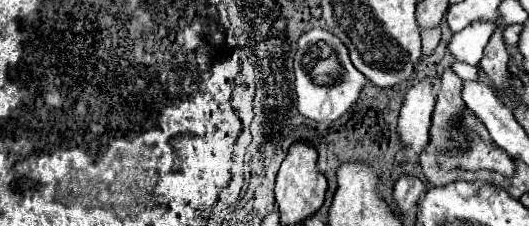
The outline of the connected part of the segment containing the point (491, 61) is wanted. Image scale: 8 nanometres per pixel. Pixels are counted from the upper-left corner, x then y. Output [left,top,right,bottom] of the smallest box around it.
[479,27,509,87]

